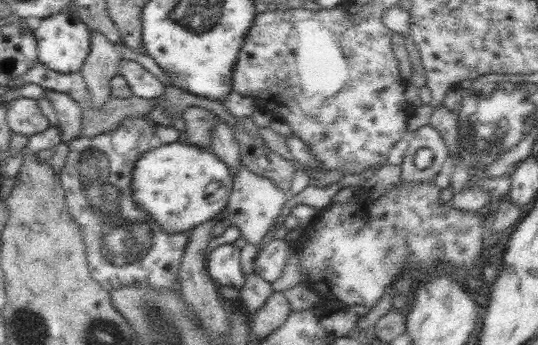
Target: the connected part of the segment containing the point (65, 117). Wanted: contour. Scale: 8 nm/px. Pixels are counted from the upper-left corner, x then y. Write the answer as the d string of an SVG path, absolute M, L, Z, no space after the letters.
M46 89L46 99L51 101L58 117L58 128L61 130L61 141L70 145L81 138L84 111L77 101L67 93Z

